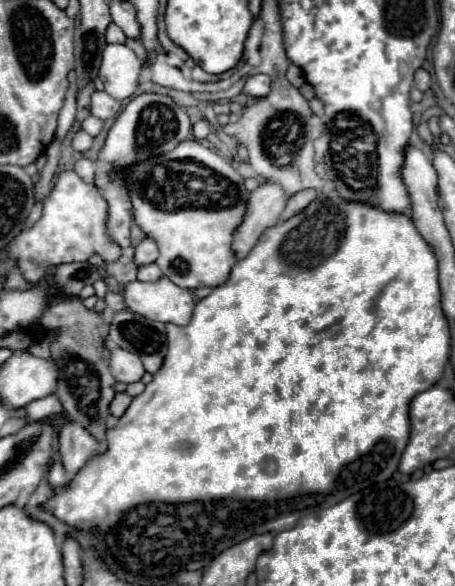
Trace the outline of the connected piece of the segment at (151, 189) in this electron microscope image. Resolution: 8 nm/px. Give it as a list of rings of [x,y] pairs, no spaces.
[[[185,140],[171,154],[155,156],[143,164],[135,164],[127,176],[127,186],[133,198],[133,218],[145,234],[155,238],[159,246],[157,266],[167,278],[171,278],[171,282],[189,290],[199,286],[215,288],[227,282],[229,272],[237,262],[235,252],[231,250],[233,234],[243,222],[249,200],[243,178],[227,160],[197,140]]]

